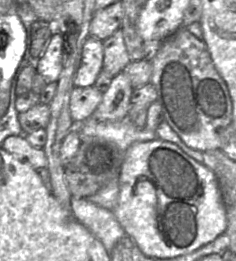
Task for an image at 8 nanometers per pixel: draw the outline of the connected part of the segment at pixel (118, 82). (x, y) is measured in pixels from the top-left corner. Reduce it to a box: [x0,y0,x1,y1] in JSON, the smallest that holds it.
[91,71,133,122]

